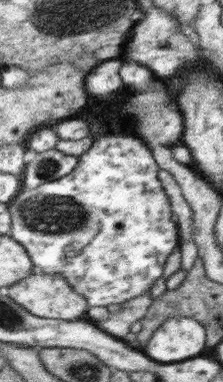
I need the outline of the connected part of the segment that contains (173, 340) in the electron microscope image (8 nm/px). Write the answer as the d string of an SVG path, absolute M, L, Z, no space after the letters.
M169 317L153 331L144 347L144 354L159 363L189 359L203 351L205 331L191 317Z

